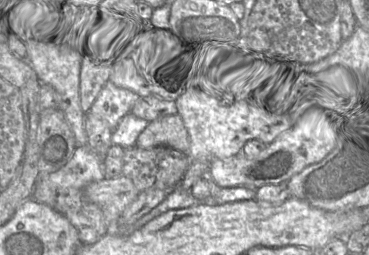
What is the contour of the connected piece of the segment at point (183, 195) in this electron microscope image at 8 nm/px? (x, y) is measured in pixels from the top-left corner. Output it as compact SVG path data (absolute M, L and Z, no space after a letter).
M178 187L169 194L160 204L153 208L149 213L145 214L132 226L119 227L118 236L128 236L134 231L140 229L152 219L157 216L176 209L183 209L192 207L199 204L216 205L216 201L212 197L205 198L203 200L196 199L190 190L184 190Z

